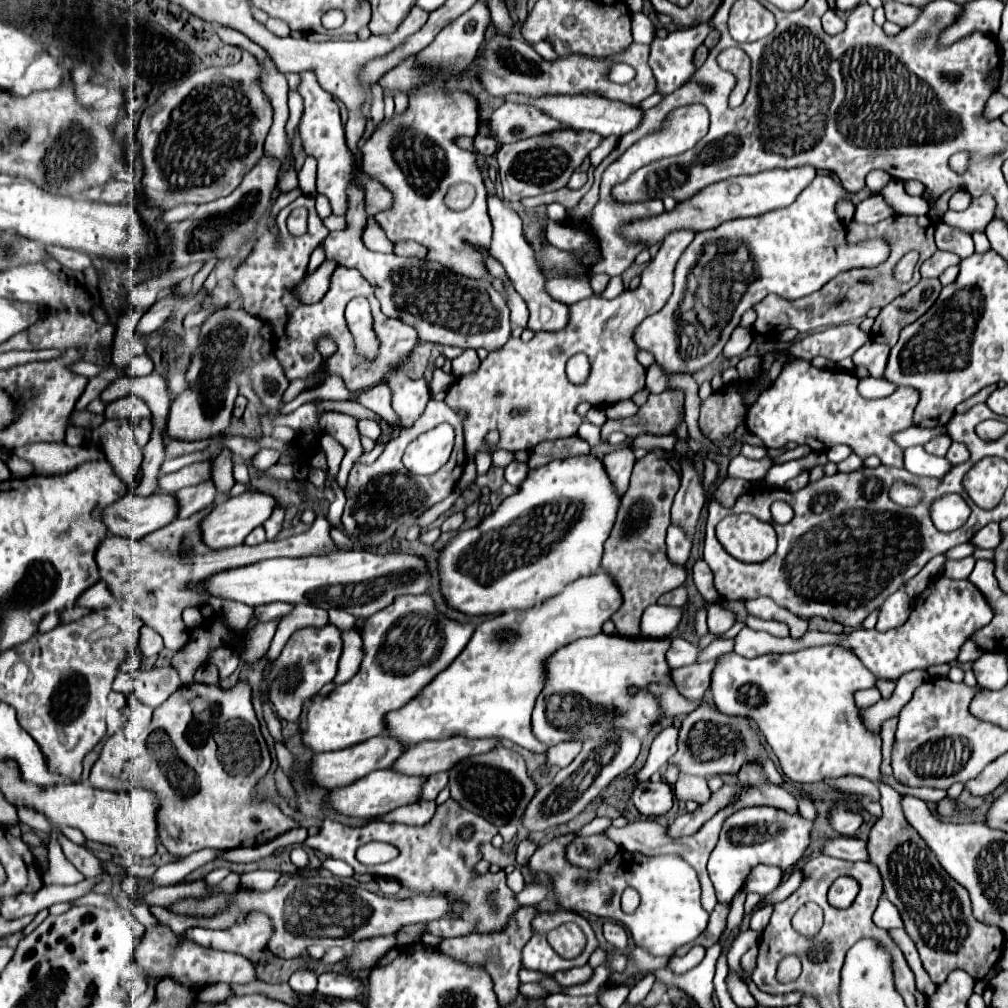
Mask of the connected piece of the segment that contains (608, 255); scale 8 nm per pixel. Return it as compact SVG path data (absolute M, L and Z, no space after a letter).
M602 191L600 193L600 201L598 205L594 207L592 211L592 219L594 219L594 233L599 240L599 246L601 253L604 253L604 259L602 263L594 265L592 267L592 273L606 273L610 277L614 275L622 275L634 261L634 257L646 249L646 243L644 241L638 241L636 239L636 245L634 241L628 243L628 241L622 241L622 237L618 235L618 229L624 225L624 223L630 223L630 221L642 221L642 219L648 219L648 217L656 217L656 215L662 215L664 213L664 205L662 201L646 201L646 203L636 203L636 205L620 205L616 201L612 201L612 195L608 191Z

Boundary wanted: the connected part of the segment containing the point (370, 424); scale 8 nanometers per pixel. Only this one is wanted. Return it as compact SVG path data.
M362 419L362 421L358 421L358 431L362 433L362 435L366 435L366 437L370 437L370 439L378 439L380 437L380 425L376 423L376 421L366 421L366 419Z

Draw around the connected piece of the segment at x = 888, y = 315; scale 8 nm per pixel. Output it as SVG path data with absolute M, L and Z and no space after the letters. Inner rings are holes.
M922 279L908 293L886 305L872 325L872 341L896 345L900 331L922 317L938 299L942 283L938 279Z

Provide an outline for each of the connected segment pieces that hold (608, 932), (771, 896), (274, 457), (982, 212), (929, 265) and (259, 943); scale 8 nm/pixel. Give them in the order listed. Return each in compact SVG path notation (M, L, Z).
M606 921L606 923L604 923L604 937L606 937L606 941L608 941L614 949L626 951L626 947L628 947L628 933L626 933L626 929L624 929L620 923Z
M792 871L792 875L790 875L776 891L768 893L766 897L762 897L762 901L760 901L756 907L766 907L766 905L774 905L774 903L784 901L786 897L790 897L790 895L798 889L800 881L802 881L802 873L800 873L800 871Z
M260 449L260 451L254 455L252 463L254 463L254 467L258 467L258 469L270 469L272 465L278 463L278 457L280 457L280 453L274 451L274 449Z
M984 194L982 197L974 199L966 211L950 211L948 209L948 213L944 215L942 221L950 223L950 225L956 225L956 227L962 227L968 233L984 231L984 227L994 217L995 208L996 201L992 195Z
M936 251L928 261L922 263L920 273L922 277L940 277L950 265L958 265L960 257L956 257L956 253L948 253L948 251Z
M248 913L248 917L242 923L224 931L204 931L204 929L186 931L186 935L192 937L192 941L204 947L240 953L250 961L258 961L260 955L264 953L268 943L268 933L270 933L270 921L262 913Z

